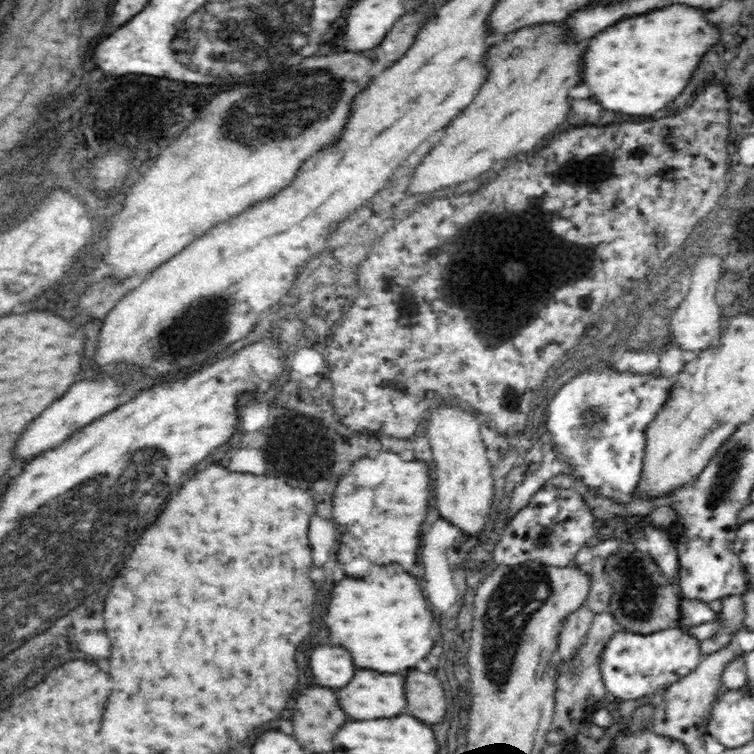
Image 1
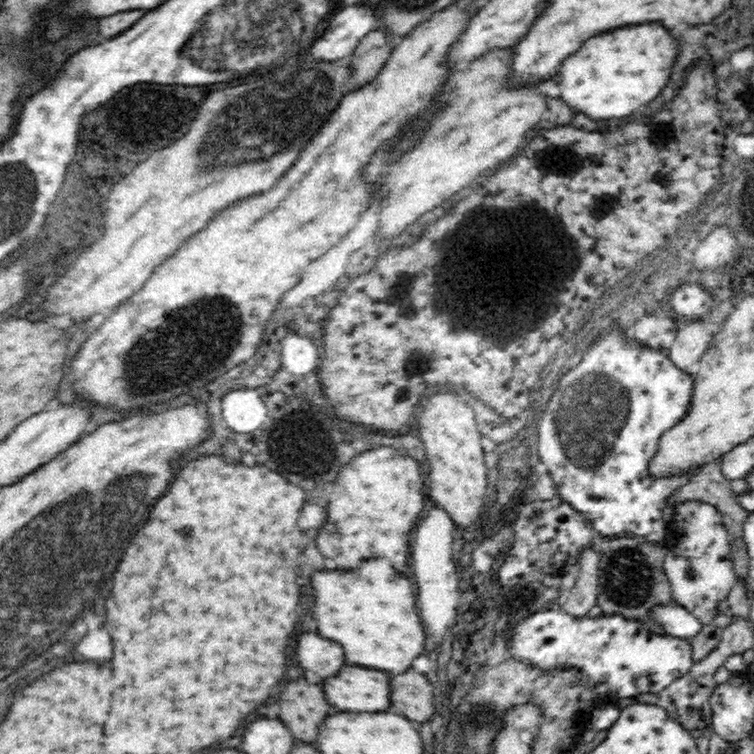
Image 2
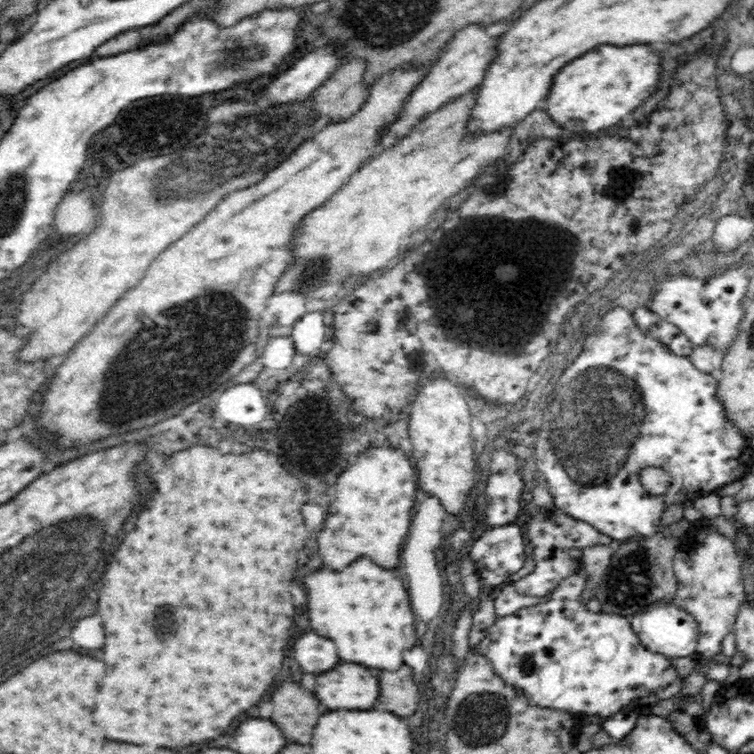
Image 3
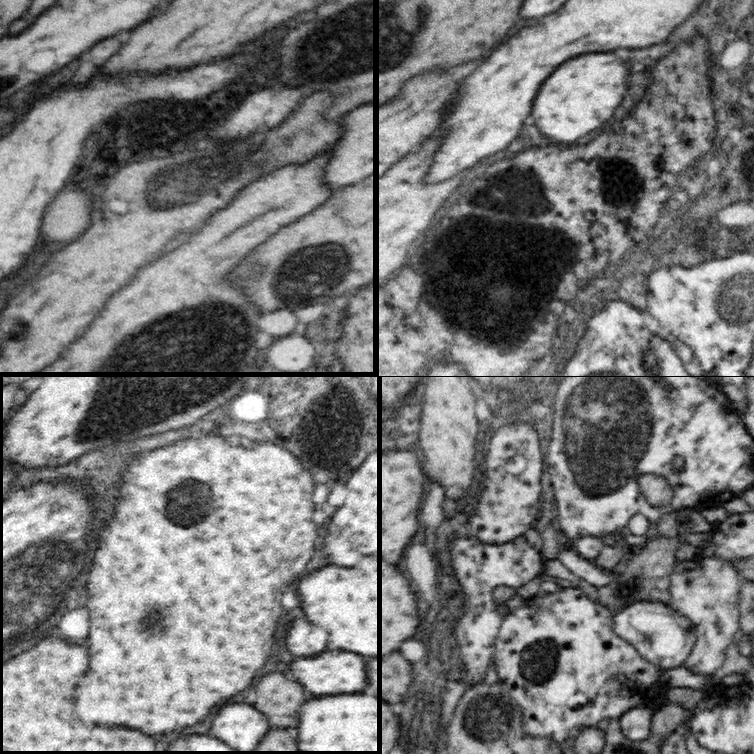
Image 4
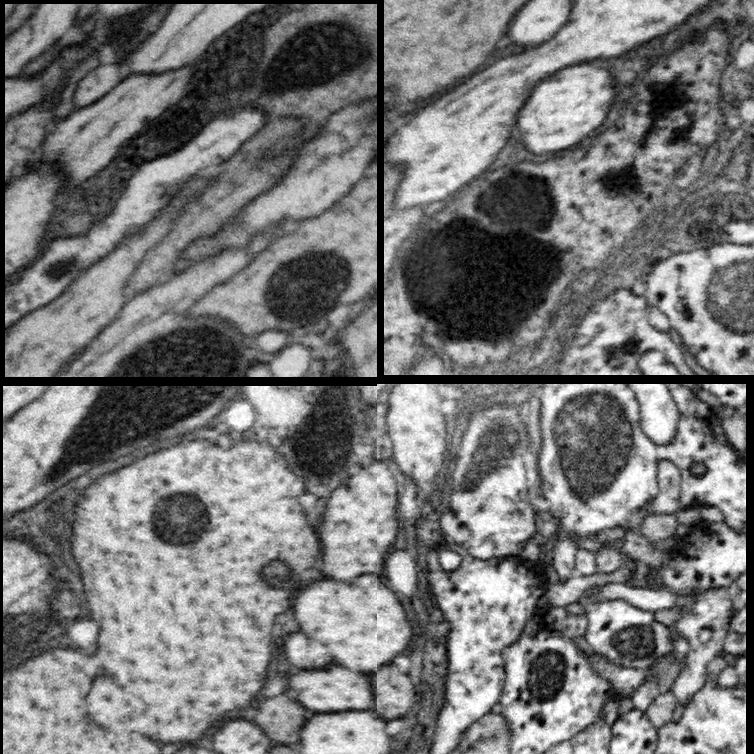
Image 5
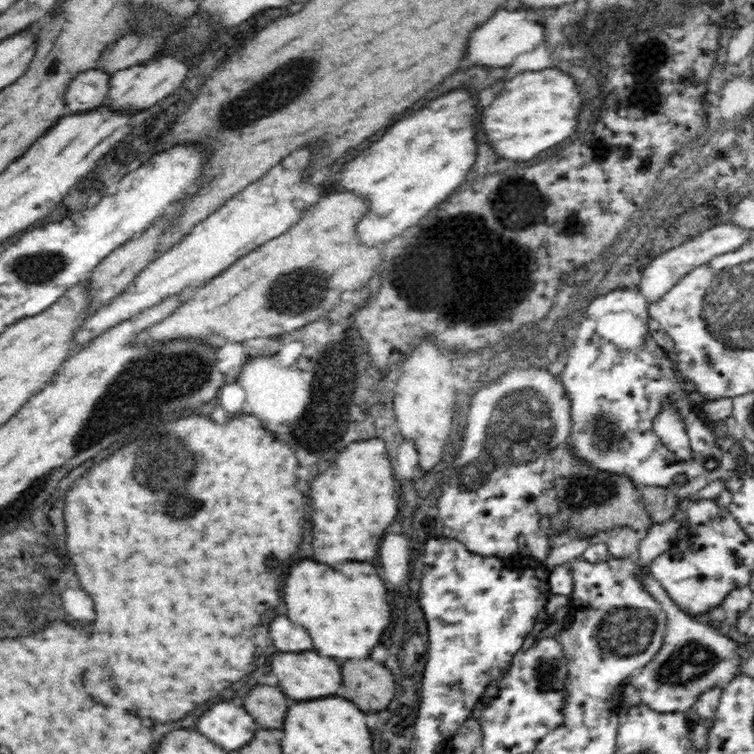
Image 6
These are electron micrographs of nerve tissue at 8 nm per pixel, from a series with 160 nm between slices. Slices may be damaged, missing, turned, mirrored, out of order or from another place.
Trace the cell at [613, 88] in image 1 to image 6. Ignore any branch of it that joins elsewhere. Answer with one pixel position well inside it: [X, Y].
[535, 110]

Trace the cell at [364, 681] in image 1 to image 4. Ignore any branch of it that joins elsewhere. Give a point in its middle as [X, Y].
[333, 672]

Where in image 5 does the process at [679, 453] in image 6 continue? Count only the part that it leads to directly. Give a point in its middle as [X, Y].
[659, 415]

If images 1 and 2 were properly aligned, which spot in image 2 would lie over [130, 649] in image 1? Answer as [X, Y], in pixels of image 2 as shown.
[134, 653]

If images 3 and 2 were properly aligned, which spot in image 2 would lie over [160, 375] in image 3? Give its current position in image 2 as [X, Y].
[160, 376]

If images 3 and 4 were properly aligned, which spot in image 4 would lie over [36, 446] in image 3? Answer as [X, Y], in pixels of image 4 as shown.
[38, 441]

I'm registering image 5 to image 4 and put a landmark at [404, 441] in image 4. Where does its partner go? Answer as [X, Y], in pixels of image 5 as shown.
[378, 453]

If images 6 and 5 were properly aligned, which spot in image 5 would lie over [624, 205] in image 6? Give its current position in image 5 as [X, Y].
[628, 201]

